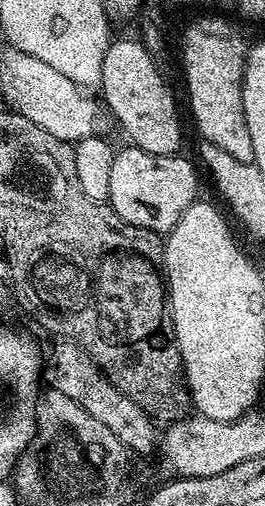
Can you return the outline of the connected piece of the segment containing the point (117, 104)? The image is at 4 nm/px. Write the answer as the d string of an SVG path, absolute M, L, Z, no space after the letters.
M114 39L103 54L103 74L99 91L105 95L104 107L111 116L113 111L114 118L129 135L128 143L132 147L142 148L151 154L172 156L182 151L181 120L177 117L173 92L165 85L157 66L158 61L147 52L140 39Z

